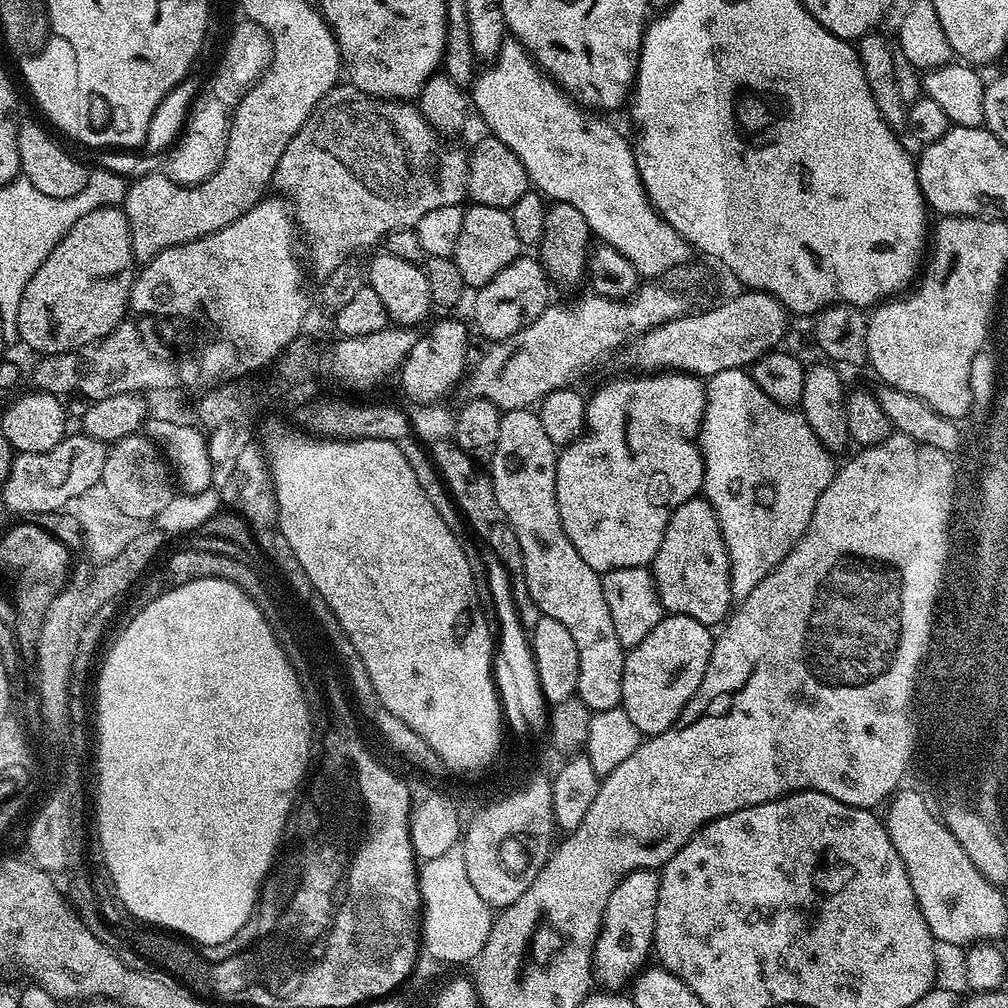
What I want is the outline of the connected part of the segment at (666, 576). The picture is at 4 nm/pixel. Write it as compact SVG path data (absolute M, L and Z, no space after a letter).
M703 495L682 502L666 526L662 546L650 571L665 613L694 618L709 626L723 625L734 608L730 586L730 554L712 503Z

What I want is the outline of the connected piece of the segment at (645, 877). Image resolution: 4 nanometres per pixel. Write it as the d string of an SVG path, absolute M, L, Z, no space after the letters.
M640 868L631 872L610 894L600 934L592 951L594 980L601 989L620 990L645 967L644 959L650 956L656 939L656 907L658 906L659 875L655 871Z

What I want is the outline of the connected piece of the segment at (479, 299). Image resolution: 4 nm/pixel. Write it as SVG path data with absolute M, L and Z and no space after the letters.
M522 254L506 270L498 270L490 282L486 282L484 287L475 293L476 305L472 308L472 316L476 319L476 328L488 339L488 342L505 340L518 330L530 326L538 314L542 314L550 306L548 300L548 284L550 277L544 271L543 264L539 259L528 257Z

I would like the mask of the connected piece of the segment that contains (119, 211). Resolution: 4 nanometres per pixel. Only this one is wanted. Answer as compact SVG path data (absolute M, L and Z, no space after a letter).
M123 207L90 210L50 250L34 278L22 290L16 335L28 348L44 356L73 352L110 334L130 312L132 282L138 261L132 253L130 222Z

